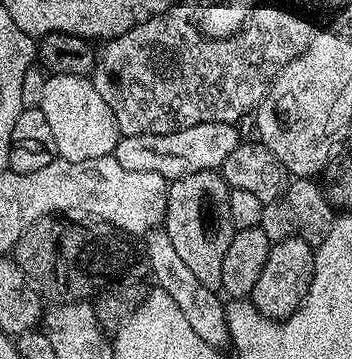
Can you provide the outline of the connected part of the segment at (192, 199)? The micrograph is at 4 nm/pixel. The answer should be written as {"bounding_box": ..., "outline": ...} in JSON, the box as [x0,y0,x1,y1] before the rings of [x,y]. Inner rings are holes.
{"bounding_box":[163,168,235,289],"outline":[[[204,168],[195,174],[179,176],[169,185],[163,229],[171,238],[176,253],[204,286],[220,289],[223,278],[223,254],[231,246],[235,231],[231,222],[230,187],[220,171]]]}

